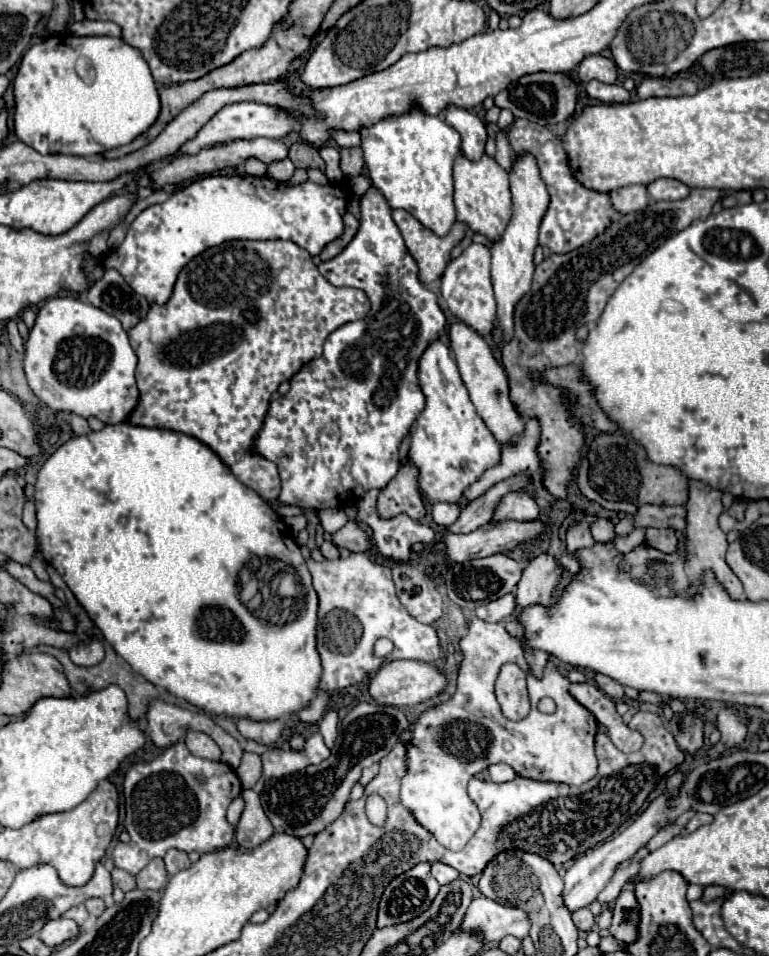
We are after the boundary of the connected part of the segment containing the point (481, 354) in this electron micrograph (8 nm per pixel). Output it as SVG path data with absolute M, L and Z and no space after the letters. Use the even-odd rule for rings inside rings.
M466 323L450 325L450 347L454 351L462 381L470 393L470 399L472 399L478 415L482 417L482 421L486 423L486 427L490 429L494 439L502 447L508 445L514 435L524 431L524 417L516 411L514 403L510 401L510 387L508 387L508 377L506 377L504 369L494 359L492 349L482 339L482 335L472 331L472 327L468 327Z

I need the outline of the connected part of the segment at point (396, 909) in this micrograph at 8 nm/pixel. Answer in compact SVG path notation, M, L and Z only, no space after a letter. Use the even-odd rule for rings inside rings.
M420 863L408 873L394 877L380 899L378 927L406 923L422 915L432 905L438 891L440 883L432 879L428 863Z

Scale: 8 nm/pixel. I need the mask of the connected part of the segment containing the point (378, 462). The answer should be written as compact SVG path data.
M370 187L360 199L360 227L354 239L340 255L320 263L318 269L332 285L362 289L372 309L364 321L342 325L330 333L322 357L304 365L290 379L290 391L270 403L254 449L278 465L282 481L278 501L282 505L320 511L354 505L366 491L382 489L396 477L400 469L400 443L426 403L418 383L418 361L428 345L446 329L446 315L438 305L436 293L426 289L418 279L418 265L392 219L392 207L376 187Z

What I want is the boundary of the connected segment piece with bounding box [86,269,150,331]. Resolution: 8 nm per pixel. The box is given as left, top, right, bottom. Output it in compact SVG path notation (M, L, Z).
M106 269L102 279L92 285L86 297L94 307L114 315L122 323L124 331L130 331L140 319L144 319L150 307L142 295L134 293L132 287L128 287L116 269Z

